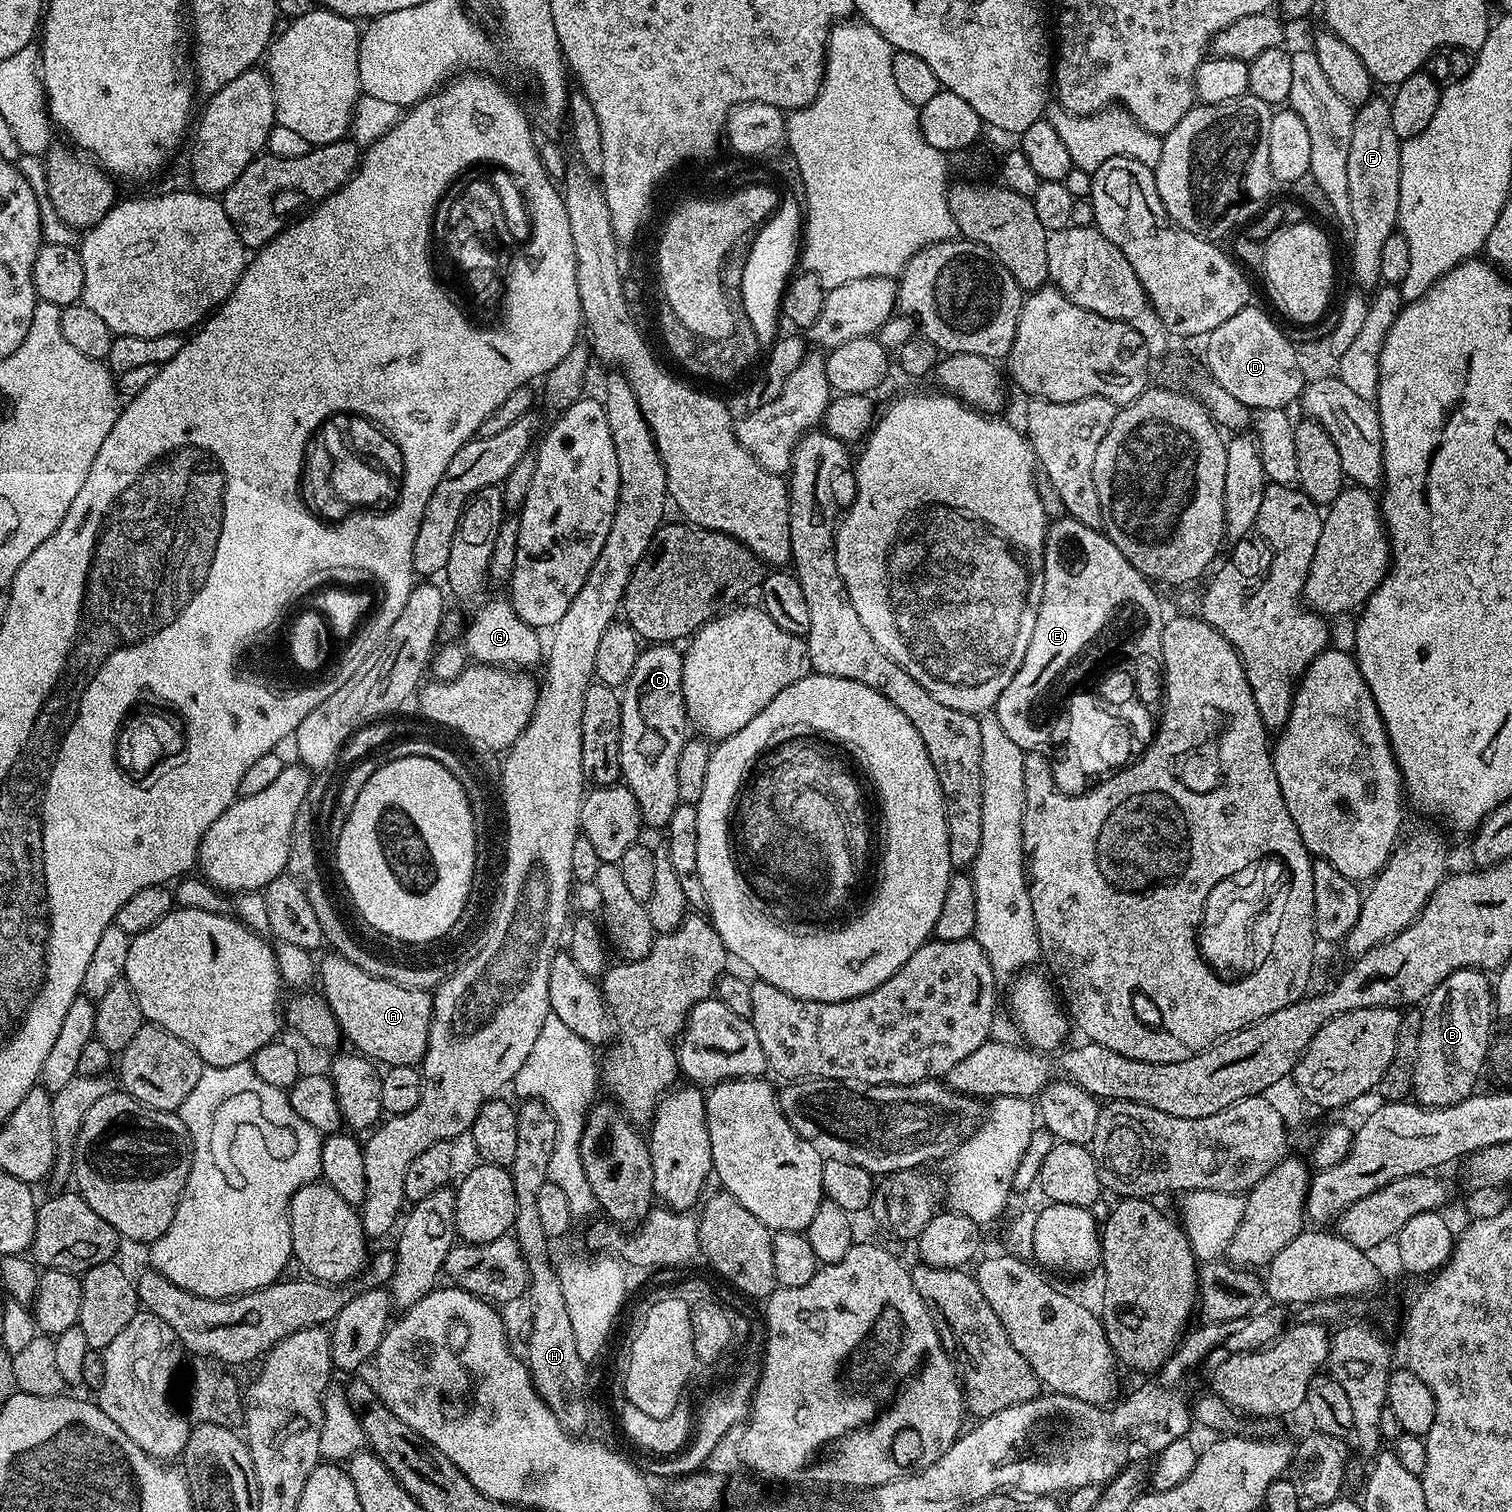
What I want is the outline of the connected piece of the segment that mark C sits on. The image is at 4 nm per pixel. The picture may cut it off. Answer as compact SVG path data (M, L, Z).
M649 643L647 647L641 651L640 656L634 662L634 670L630 670L630 678L624 683L620 692L620 709L622 710L622 726L620 727L620 770L622 773L623 783L627 784L629 790L634 794L634 798L640 807L640 819L645 825L648 824L652 828L663 829L670 822L670 814L674 814L674 810L680 804L680 795L678 794L678 754L682 754L682 746L686 739L684 731L690 728L688 711L684 705L684 691L682 690L682 666L684 658L681 649L673 646L671 643L657 644Z

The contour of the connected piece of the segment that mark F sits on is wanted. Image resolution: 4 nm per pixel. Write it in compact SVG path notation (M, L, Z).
M1387 99L1367 100L1354 112L1354 131L1350 133L1350 158L1346 158L1347 185L1349 187L1351 217L1354 218L1355 237L1350 245L1352 251L1352 276L1360 290L1375 289L1381 283L1382 246L1398 228L1400 218L1400 183L1402 162L1400 161L1401 140L1394 134L1392 105Z

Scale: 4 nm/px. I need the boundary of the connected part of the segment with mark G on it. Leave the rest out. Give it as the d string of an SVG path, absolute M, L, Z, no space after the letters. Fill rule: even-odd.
M511 599L488 600L480 604L473 614L472 620L467 621L462 635L462 643L471 659L478 664L495 664L497 666L511 666L516 670L531 669L531 664L541 663L542 644L541 633L531 628L522 618L516 616L512 609Z

